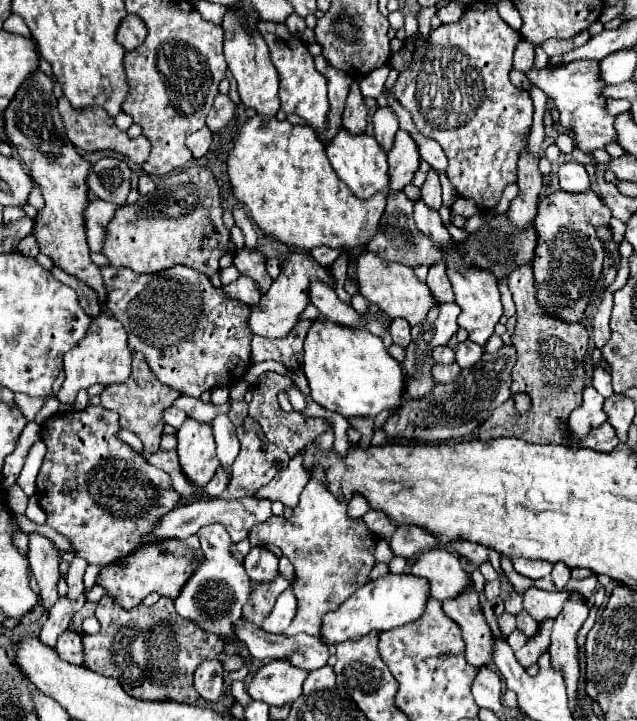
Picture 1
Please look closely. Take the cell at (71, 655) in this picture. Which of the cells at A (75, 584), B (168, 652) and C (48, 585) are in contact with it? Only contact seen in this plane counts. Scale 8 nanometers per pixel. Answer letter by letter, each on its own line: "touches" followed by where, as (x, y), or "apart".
A: apart
B: touches (83, 649)
C: apart

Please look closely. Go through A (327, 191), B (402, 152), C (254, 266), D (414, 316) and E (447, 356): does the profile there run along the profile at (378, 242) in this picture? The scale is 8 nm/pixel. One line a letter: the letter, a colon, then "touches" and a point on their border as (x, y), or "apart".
A: touches (380, 218)
B: touches (395, 190)
C: apart
D: touches (387, 261)
E: apart

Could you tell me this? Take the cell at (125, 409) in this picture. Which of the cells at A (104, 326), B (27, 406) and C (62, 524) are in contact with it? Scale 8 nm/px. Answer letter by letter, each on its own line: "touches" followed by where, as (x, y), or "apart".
A: touches (128, 376)
B: apart
C: touches (113, 412)

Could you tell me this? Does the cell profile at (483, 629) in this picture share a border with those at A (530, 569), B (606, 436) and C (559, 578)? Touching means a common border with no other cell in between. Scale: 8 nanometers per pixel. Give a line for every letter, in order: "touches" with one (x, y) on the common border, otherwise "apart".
A: apart
B: apart
C: apart

